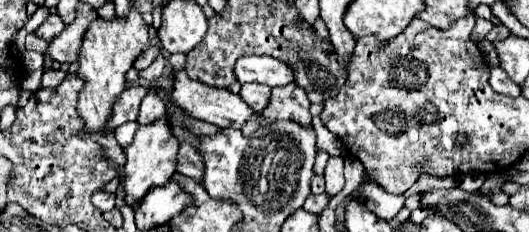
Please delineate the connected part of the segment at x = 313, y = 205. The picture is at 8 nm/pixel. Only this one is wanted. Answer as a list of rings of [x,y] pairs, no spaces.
[[[310,194],[310,196],[306,198],[306,202],[304,202],[304,206],[302,206],[302,208],[304,208],[306,212],[314,212],[314,214],[318,212],[318,214],[320,214],[320,212],[326,208],[328,200],[330,200],[330,198],[328,198],[326,194],[320,194],[320,196]]]

